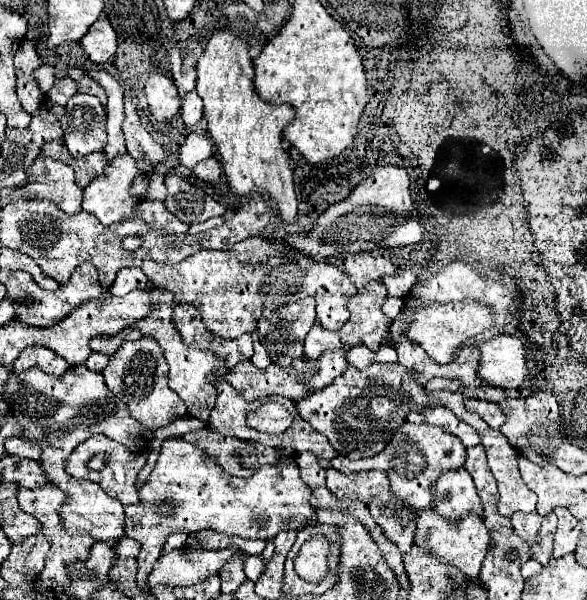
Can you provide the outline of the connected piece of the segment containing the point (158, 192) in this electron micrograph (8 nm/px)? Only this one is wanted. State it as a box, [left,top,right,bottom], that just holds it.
[147,169,167,201]

